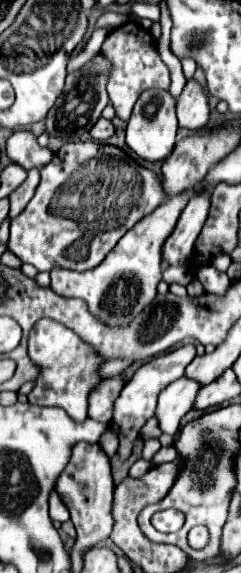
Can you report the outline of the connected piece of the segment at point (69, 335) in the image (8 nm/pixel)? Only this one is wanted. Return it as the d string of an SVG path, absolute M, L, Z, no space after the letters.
M44 319L34 325L34 331L28 339L28 353L30 359L40 367L40 373L34 381L34 389L28 393L28 403L60 407L74 421L86 421L88 393L100 383L100 367L108 359L104 355L96 355L96 349L92 349L92 345L80 341L74 331L52 319Z

